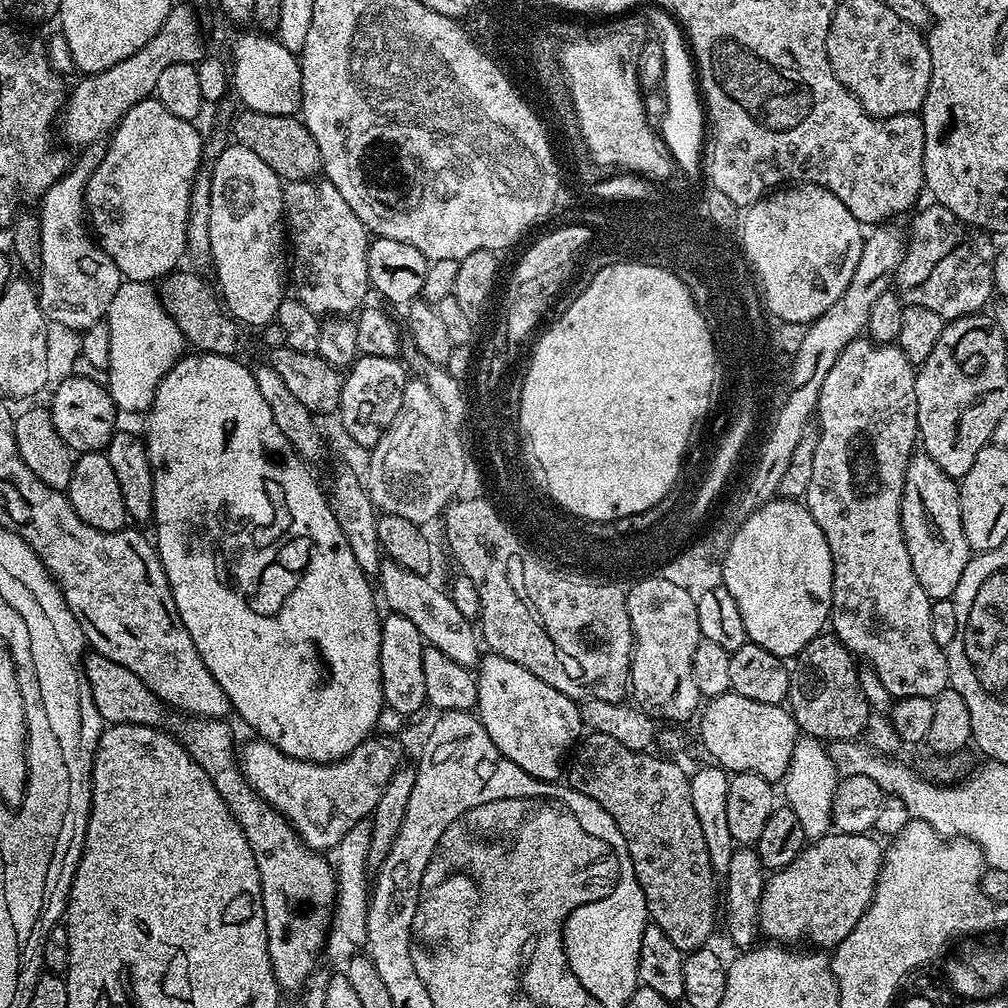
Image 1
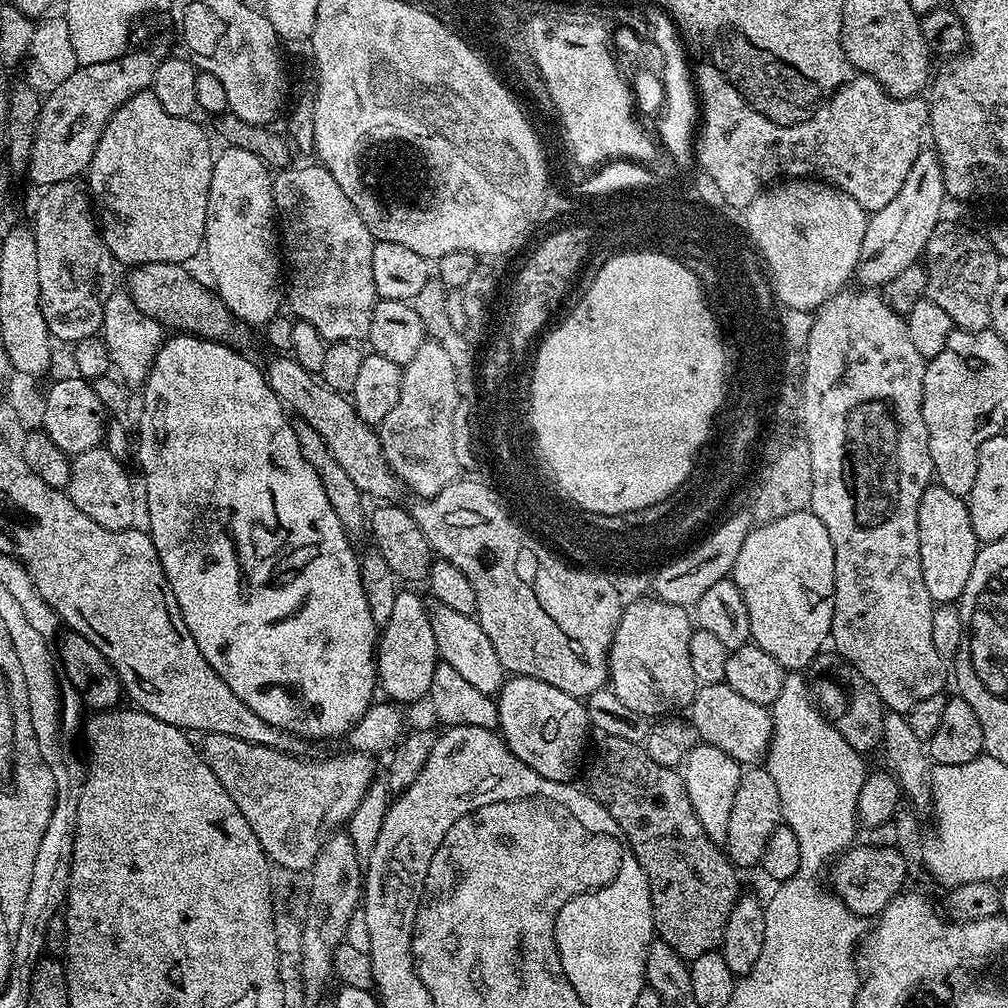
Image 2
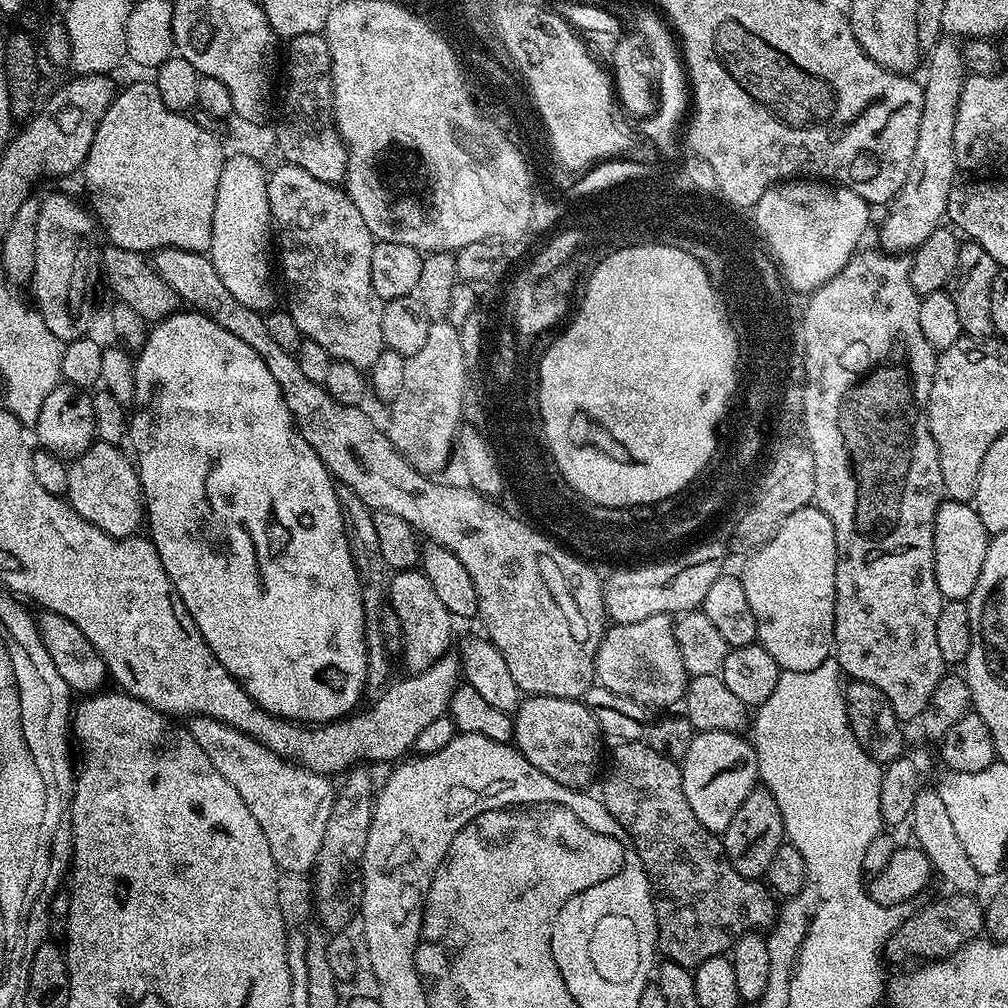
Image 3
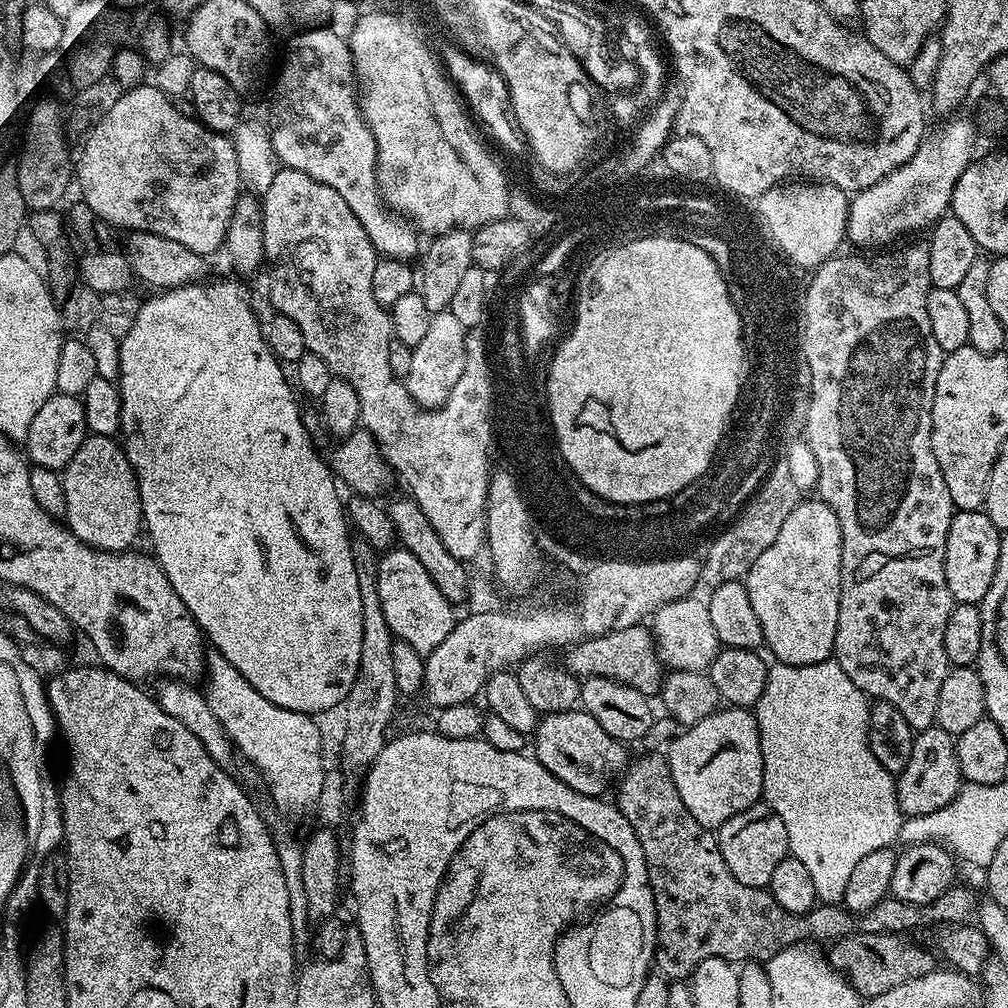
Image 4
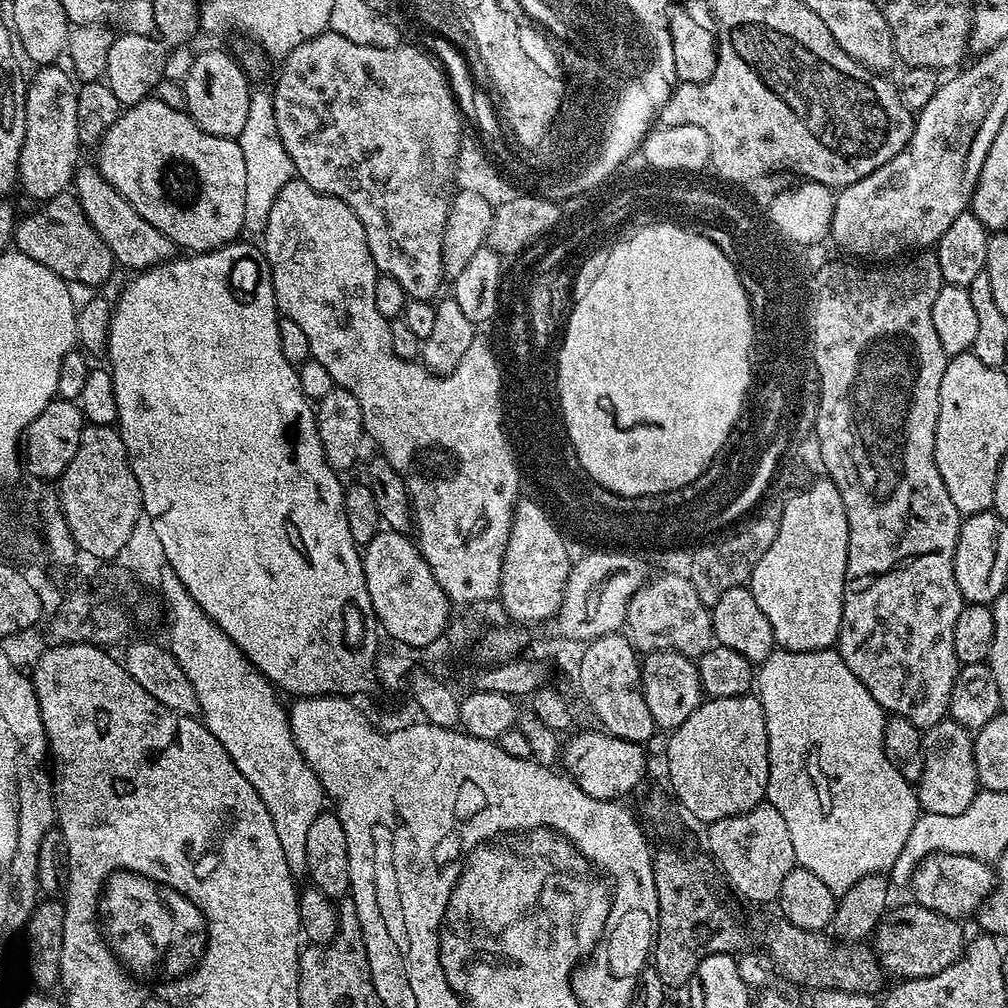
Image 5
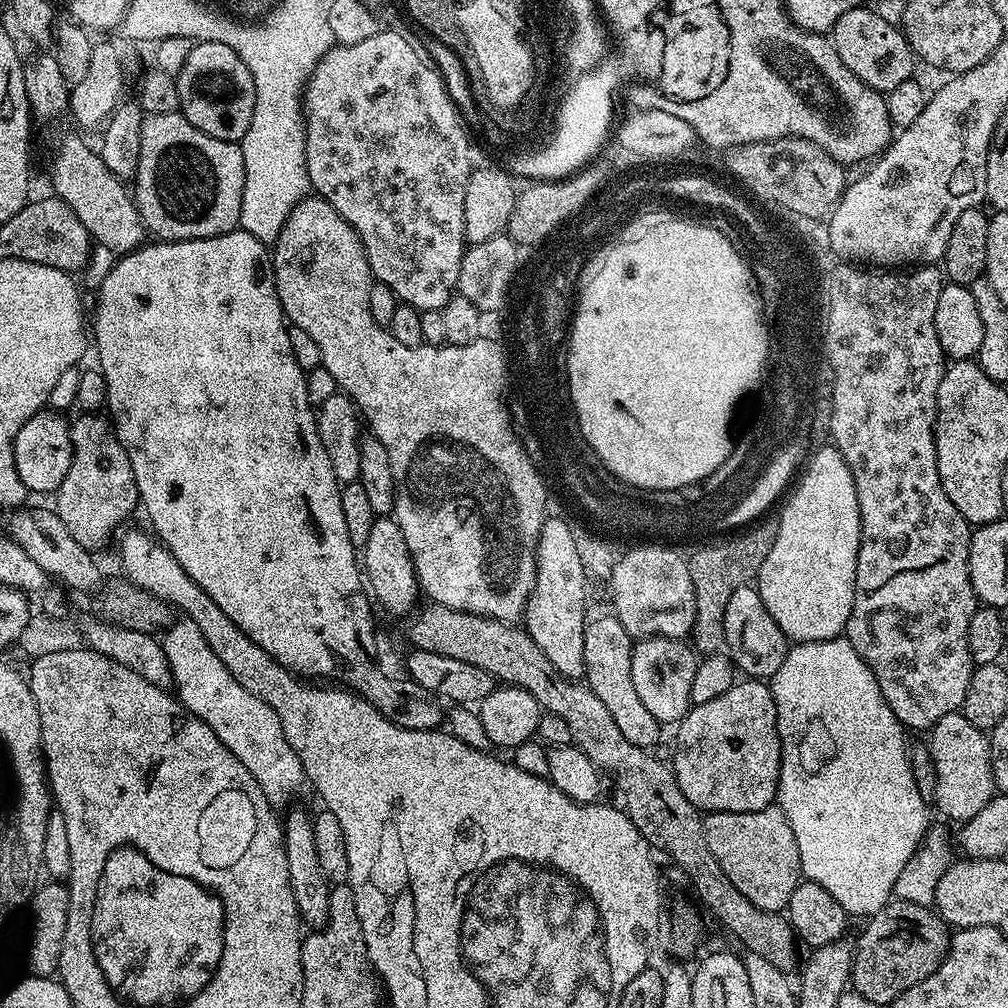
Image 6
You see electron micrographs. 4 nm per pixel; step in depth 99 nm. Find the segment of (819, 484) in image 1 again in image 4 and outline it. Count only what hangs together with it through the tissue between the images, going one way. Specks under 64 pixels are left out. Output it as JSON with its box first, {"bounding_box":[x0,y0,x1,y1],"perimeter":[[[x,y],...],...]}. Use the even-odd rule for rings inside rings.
{"bounding_box":[803,243,954,730],"perimeter":[[[927,243],[908,244],[905,248],[893,247],[891,250],[881,251],[879,254],[856,254],[860,256],[844,256],[845,254],[837,254],[825,260],[826,267],[816,277],[812,291],[808,296],[808,329],[805,329],[804,348],[807,348],[808,356],[811,357],[812,373],[815,376],[815,400],[812,404],[811,423],[805,424],[803,435],[806,437],[810,450],[814,450],[816,461],[818,462],[818,489],[819,499],[830,506],[830,510],[834,510],[834,514],[838,518],[838,526],[842,530],[842,566],[840,567],[840,605],[838,606],[838,630],[834,634],[834,646],[832,647],[834,659],[838,662],[838,666],[842,666],[842,670],[846,670],[846,678],[850,678],[850,682],[854,682],[854,686],[858,686],[858,690],[862,690],[864,695],[871,698],[873,701],[881,700],[882,702],[890,702],[890,706],[894,706],[894,710],[898,710],[898,714],[902,714],[902,718],[906,718],[906,722],[914,730],[921,728],[933,727],[936,723],[936,711],[938,710],[938,693],[942,691],[942,682],[946,678],[946,674],[950,671],[950,665],[946,658],[946,646],[942,646],[942,637],[946,634],[946,618],[950,618],[952,613],[953,598],[950,594],[950,586],[946,586],[946,566],[944,559],[946,558],[946,538],[950,534],[950,522],[954,515],[952,499],[950,498],[950,490],[946,490],[946,478],[942,478],[942,470],[938,466],[938,458],[934,458],[934,450],[932,449],[932,407],[934,406],[934,386],[938,382],[938,370],[942,370],[942,362],[944,361],[945,352],[938,346],[937,340],[934,338],[934,330],[930,330],[930,314],[926,314],[926,298],[928,290],[932,287],[932,279],[930,278],[930,250]]]}

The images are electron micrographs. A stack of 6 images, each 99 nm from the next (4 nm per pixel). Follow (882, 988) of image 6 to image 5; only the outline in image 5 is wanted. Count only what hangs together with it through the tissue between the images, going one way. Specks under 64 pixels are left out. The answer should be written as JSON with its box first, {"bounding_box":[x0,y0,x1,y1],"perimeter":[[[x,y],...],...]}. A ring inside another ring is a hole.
{"bounding_box":[874,902,966,981],"perimeter":[[[907,902],[889,907],[874,933],[874,951],[880,967],[889,977],[900,976],[901,981],[917,980],[938,974],[946,966],[956,964],[964,954],[966,939],[961,921],[938,914],[926,906]]]}

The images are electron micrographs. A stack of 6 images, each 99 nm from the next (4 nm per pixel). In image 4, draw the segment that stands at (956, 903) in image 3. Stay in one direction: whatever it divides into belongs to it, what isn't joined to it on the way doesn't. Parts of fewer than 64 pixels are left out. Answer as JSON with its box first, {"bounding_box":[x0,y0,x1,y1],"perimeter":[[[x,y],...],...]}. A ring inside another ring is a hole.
{"bounding_box":[830,931,937,998],"perimeter":[[[855,931],[851,936],[831,945],[830,960],[833,965],[842,969],[847,979],[851,980],[852,987],[861,998],[886,994],[886,990],[894,990],[894,986],[902,986],[902,982],[922,978],[937,971],[937,957],[932,957],[924,948],[912,948],[908,938],[907,935],[897,933],[874,934]]]}

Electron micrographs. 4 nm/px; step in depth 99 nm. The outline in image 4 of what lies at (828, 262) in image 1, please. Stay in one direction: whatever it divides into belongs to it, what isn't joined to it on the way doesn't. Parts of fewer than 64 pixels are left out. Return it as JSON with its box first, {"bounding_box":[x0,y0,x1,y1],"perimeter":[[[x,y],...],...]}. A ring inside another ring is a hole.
{"bounding_box":[763,182,850,263],"perimeter":[[[782,182],[774,192],[769,192],[764,197],[763,209],[768,218],[769,228],[775,232],[780,244],[788,249],[788,252],[800,260],[801,263],[822,263],[831,256],[841,251],[840,243],[843,245],[848,231],[848,205],[850,203],[849,193],[843,192],[833,184],[822,184],[819,182]]]}

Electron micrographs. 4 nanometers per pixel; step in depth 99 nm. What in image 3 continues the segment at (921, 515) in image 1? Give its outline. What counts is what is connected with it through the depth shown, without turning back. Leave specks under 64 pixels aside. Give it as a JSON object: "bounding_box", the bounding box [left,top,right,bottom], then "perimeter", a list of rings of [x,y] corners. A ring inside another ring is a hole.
{"bounding_box":[934,498,990,601],"perimeter":[[[946,498],[938,506],[938,514],[934,518],[934,578],[945,600],[967,601],[969,594],[974,590],[974,582],[978,582],[978,574],[982,574],[982,562],[986,562],[989,539],[990,534],[986,526],[982,526],[982,518],[978,518],[971,503]]]}

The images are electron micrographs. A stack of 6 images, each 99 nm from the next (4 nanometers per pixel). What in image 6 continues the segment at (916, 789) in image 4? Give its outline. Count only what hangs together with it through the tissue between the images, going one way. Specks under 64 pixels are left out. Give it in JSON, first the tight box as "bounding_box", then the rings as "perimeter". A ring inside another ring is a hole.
{"bounding_box":[930,711,996,822],"perimeter":[[[959,711],[946,714],[946,718],[938,718],[938,722],[930,730],[930,736],[932,761],[936,771],[935,811],[940,811],[955,822],[974,818],[974,814],[978,814],[982,806],[992,801],[996,792],[990,762],[989,733],[974,726],[964,717],[963,711]]]}

